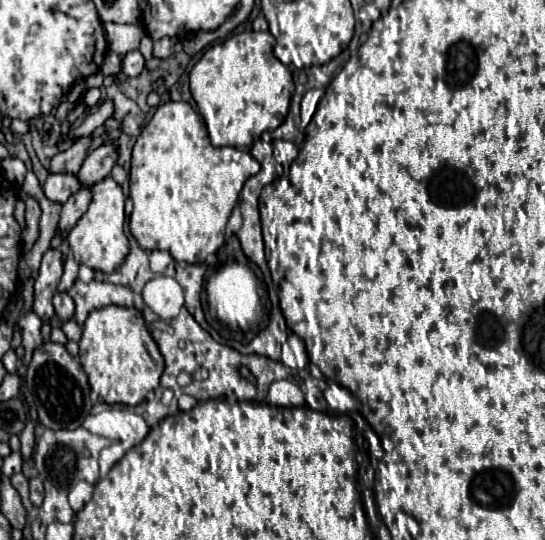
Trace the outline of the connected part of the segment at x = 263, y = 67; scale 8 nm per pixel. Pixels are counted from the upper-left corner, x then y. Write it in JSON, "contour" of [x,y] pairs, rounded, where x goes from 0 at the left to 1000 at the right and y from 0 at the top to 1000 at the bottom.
{"contour":[[[450,57],[376,91],[369,113],[347,137],[349,170],[380,235],[385,263],[394,272],[457,272],[483,243],[508,239],[530,202],[541,157],[534,131],[501,102],[505,70],[492,57]]]}

